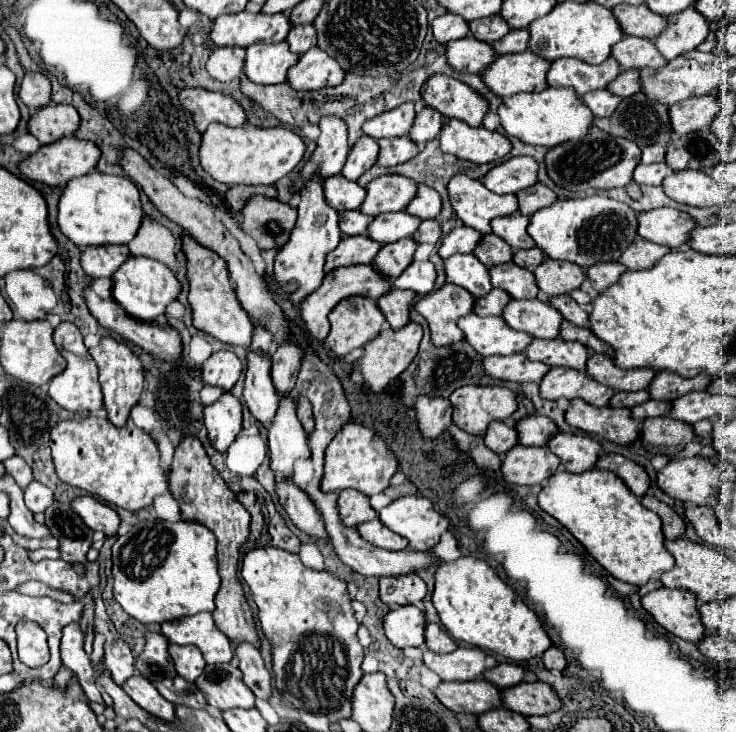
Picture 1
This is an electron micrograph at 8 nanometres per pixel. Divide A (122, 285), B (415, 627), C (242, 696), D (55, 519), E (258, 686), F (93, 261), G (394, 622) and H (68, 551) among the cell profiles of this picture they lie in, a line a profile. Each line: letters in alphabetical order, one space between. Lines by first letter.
A
B G
C
D H
E
F

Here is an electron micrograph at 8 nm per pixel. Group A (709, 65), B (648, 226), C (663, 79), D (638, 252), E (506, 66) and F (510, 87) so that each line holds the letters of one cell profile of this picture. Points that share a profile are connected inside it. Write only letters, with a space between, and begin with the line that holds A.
A C
B
D
E F

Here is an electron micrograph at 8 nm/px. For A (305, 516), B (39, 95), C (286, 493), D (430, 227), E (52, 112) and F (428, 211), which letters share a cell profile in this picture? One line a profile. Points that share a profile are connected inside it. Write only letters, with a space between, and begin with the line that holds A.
A C
B
D
E
F

